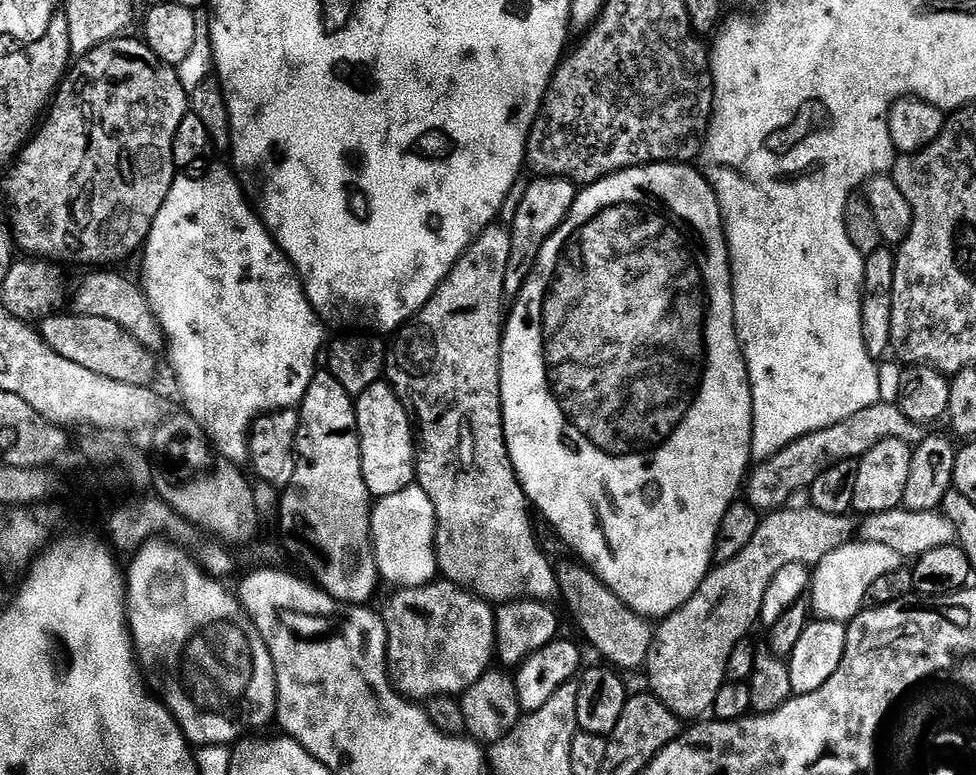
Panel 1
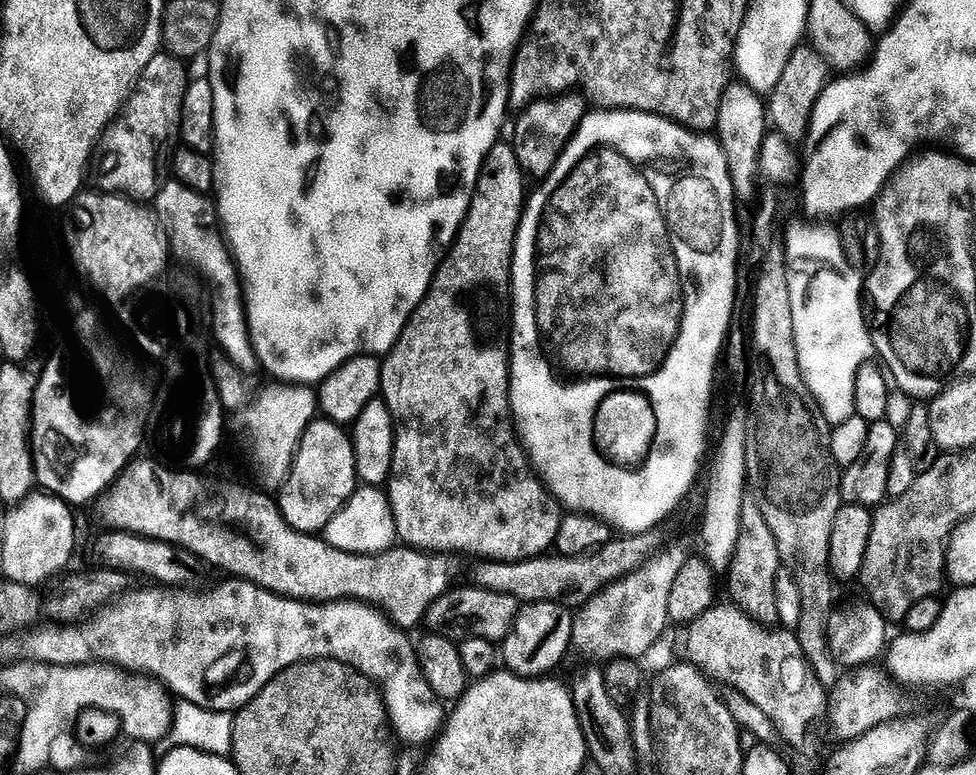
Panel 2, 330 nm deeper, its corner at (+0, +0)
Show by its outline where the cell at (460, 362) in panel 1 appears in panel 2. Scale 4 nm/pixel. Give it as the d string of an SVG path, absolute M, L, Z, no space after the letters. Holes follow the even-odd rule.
M498 142L492 147L491 152L488 153L484 161L484 171L481 172L478 185L476 187L475 194L471 197L468 205L468 215L463 217L460 233L456 236L456 242L452 245L450 251L447 253L446 259L441 263L440 271L436 274L436 281L432 283L432 290L424 298L423 304L416 309L416 313L412 315L412 323L409 327L404 329L404 335L400 337L399 344L392 349L390 355L386 360L386 375L384 377L384 387L382 389L382 396L385 401L390 405L395 419L398 421L398 467L394 472L394 479L391 481L390 499L392 502L392 512L396 516L396 529L398 536L405 545L414 547L416 549L427 550L429 553L439 554L453 554L452 552L486 552L490 556L496 556L497 561L500 562L513 562L519 559L531 559L533 556L540 556L549 551L548 548L552 543L556 544L560 539L560 525L562 520L554 520L554 516L548 516L544 514L544 510L540 508L538 504L538 498L540 498L540 492L500 492L500 446L510 446L514 441L518 439L517 433L512 432L512 404L514 408L514 400L511 400L508 395L512 392L512 384L508 381L508 371L512 368L512 344L508 341L508 315L512 312L512 255L516 252L516 235L520 232L520 219L524 216L524 199L528 196L528 184L524 181L526 179L526 171L524 166L520 162L520 153L516 148L512 149L510 145L504 144L505 142Z

